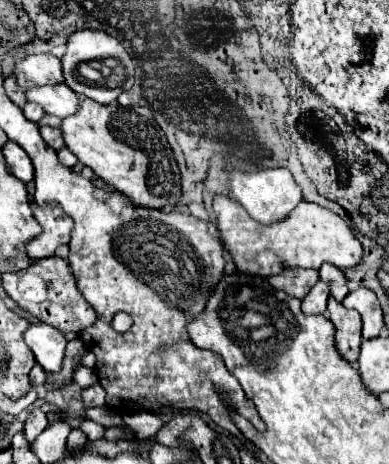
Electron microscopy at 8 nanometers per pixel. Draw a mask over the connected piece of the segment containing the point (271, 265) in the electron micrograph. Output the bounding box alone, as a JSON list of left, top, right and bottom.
[212,194,362,276]

